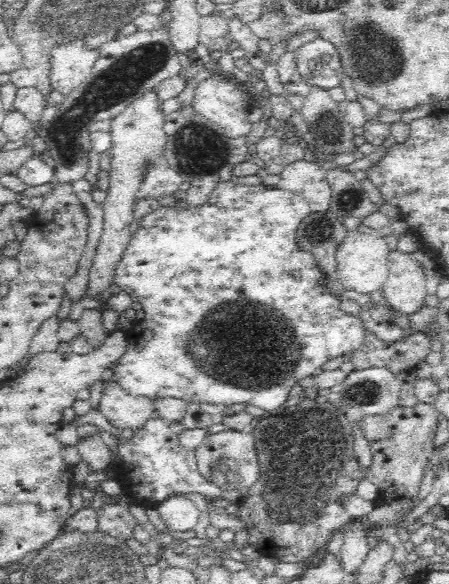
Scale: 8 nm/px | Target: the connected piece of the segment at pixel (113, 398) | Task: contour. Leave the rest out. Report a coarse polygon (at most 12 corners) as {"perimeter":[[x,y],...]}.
{"perimeter":[[110,380],[99,410],[120,430],[156,416],[154,399],[126,393]]}

